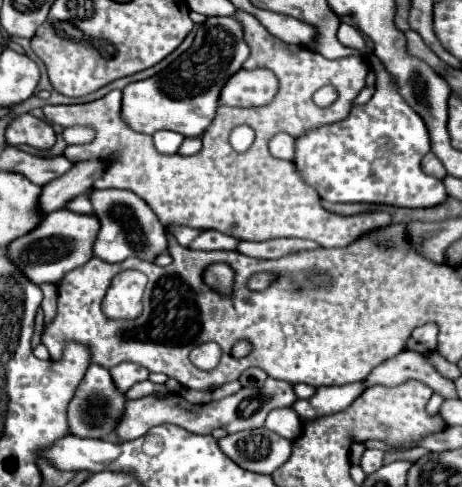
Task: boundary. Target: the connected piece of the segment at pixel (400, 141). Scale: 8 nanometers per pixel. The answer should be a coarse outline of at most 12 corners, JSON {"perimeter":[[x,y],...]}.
{"perimeter":[[373,54],[375,94],[295,138],[329,202],[445,200],[423,118]]}

